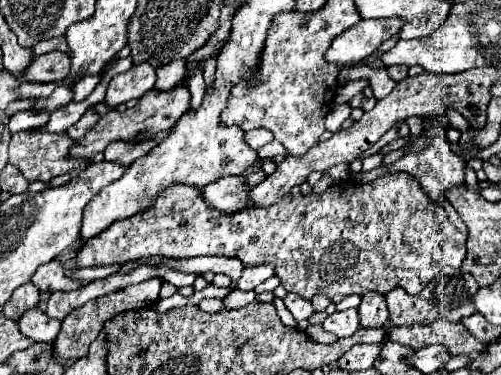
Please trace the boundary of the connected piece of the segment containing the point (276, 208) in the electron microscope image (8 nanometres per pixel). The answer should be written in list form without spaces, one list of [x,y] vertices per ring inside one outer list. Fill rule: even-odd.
[[[388,172],[368,184],[352,180],[334,184],[322,194],[284,196],[268,208],[254,208],[250,212],[216,212],[200,200],[198,188],[176,186],[168,188],[156,204],[142,214],[114,222],[98,236],[84,240],[76,252],[78,268],[86,266],[122,266],[146,256],[164,258],[192,258],[192,256],[238,256],[248,264],[272,264],[280,284],[286,292],[294,292],[304,300],[316,294],[326,294],[332,302],[340,302],[350,294],[378,292],[386,294],[402,286],[408,294],[418,294],[444,266],[460,268],[466,256],[466,236],[448,222],[444,206],[428,200],[414,176],[406,172]]]

